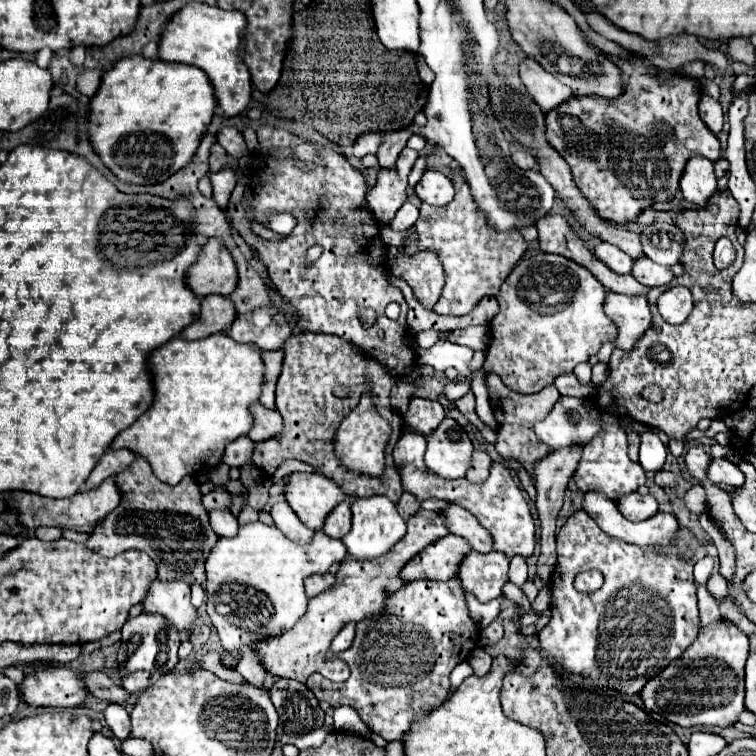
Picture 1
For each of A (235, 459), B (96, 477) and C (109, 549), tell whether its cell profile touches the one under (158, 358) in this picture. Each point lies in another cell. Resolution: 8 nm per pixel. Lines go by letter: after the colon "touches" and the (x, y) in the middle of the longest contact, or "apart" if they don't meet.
A: touches (230, 443)
B: touches (126, 448)
C: touches (158, 477)

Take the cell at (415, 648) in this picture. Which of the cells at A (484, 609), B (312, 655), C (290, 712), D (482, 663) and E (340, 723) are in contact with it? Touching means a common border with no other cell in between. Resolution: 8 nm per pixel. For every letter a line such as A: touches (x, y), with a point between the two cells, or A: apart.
A: touches (469, 612)
B: touches (331, 679)
C: touches (313, 693)
D: touches (470, 653)
E: touches (357, 714)

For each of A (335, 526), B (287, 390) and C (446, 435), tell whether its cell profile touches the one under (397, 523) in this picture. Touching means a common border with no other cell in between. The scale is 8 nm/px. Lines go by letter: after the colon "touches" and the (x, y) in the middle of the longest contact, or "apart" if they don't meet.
A: touches (351, 520)
B: touches (376, 495)
C: apart

